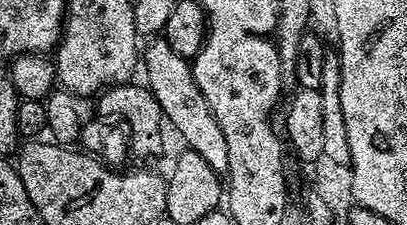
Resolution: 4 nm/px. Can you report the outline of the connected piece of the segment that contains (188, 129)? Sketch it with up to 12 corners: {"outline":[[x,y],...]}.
{"outline":[[163,37],[141,55],[164,120],[213,170],[229,145],[191,72]]}

